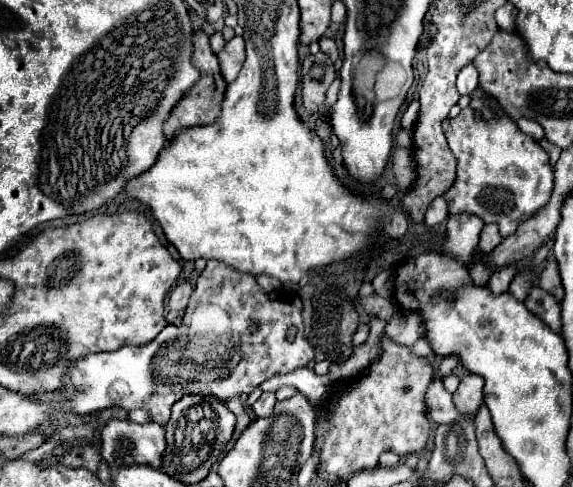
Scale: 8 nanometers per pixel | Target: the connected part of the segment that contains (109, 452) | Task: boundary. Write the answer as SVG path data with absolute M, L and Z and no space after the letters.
M110 419L102 427L102 459L110 465L110 469L130 465L150 465L154 469L160 469L164 449L166 449L164 427L158 423L138 425L128 419Z

